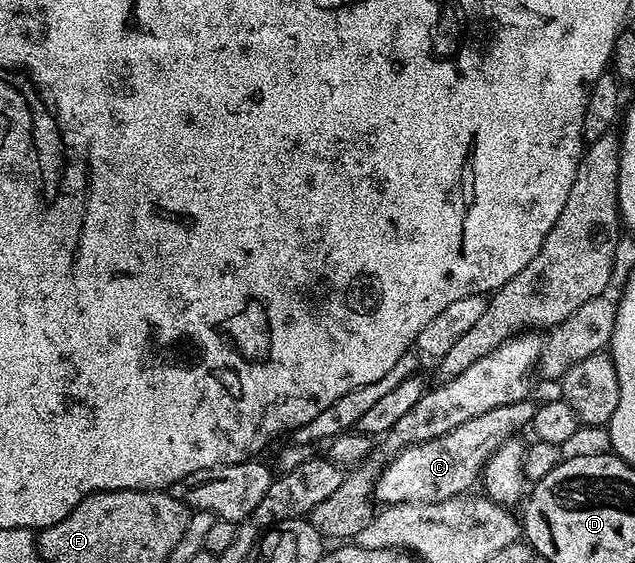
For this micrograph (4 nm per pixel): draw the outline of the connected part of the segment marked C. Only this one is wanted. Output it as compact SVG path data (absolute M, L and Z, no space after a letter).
M528 399L517 403L505 403L501 407L493 407L493 411L485 411L461 427L453 427L445 435L437 439L422 441L416 445L407 445L394 454L392 461L384 464L379 478L375 480L376 502L383 505L397 503L441 503L450 497L462 497L480 478L488 459L501 448L505 442L512 440L521 429L530 426L535 414L536 402Z

